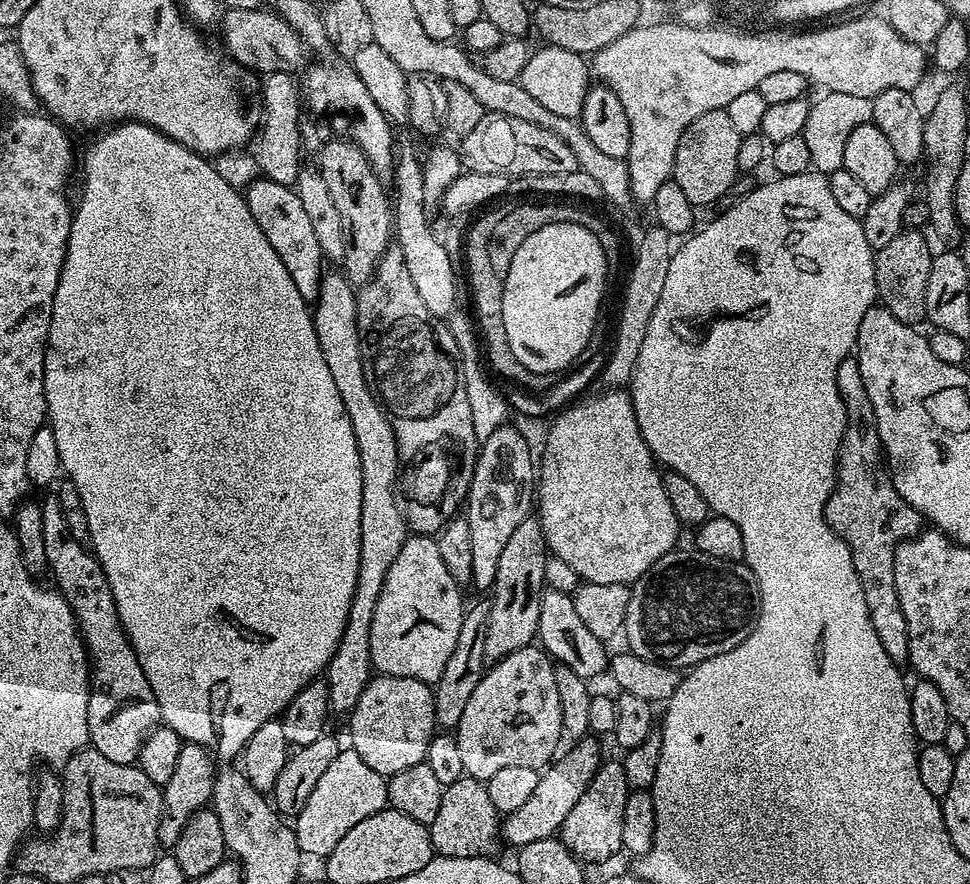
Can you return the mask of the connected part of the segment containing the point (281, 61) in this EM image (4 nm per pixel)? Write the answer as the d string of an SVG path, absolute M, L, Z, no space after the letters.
M263 7L254 10L230 8L219 17L218 29L220 28L220 36L224 39L225 50L232 55L229 57L249 73L288 72L292 74L296 72L295 68L303 69L306 64L303 40L281 16L276 15L275 11L264 11Z

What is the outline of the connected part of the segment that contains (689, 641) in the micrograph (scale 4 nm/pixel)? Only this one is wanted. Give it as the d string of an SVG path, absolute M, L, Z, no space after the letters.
M673 550L658 558L648 573L631 585L630 606L626 606L622 636L628 639L627 651L638 654L638 658L656 660L677 670L687 670L706 662L706 658L718 658L718 654L734 650L734 646L749 636L760 617L760 591L747 564L710 558L710 554L695 550L680 551Z

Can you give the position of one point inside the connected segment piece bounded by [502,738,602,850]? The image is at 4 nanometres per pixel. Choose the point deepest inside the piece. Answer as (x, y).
(561, 784)

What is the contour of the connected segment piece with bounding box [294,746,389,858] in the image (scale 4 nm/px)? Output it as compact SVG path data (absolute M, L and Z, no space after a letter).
M351 746L341 747L338 758L330 762L329 768L322 773L322 779L314 786L310 798L306 798L306 806L294 818L294 827L298 846L305 857L320 856L326 858L342 837L362 818L370 818L370 814L378 814L389 807L388 782L378 770L370 770L362 758Z

